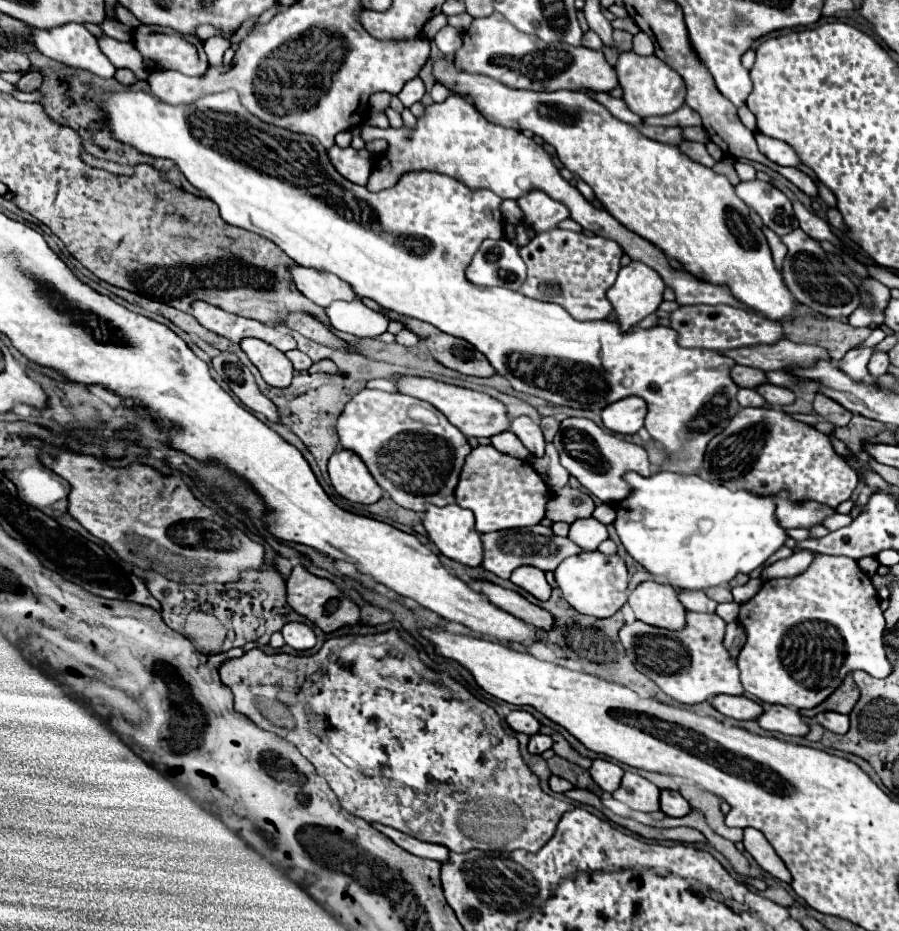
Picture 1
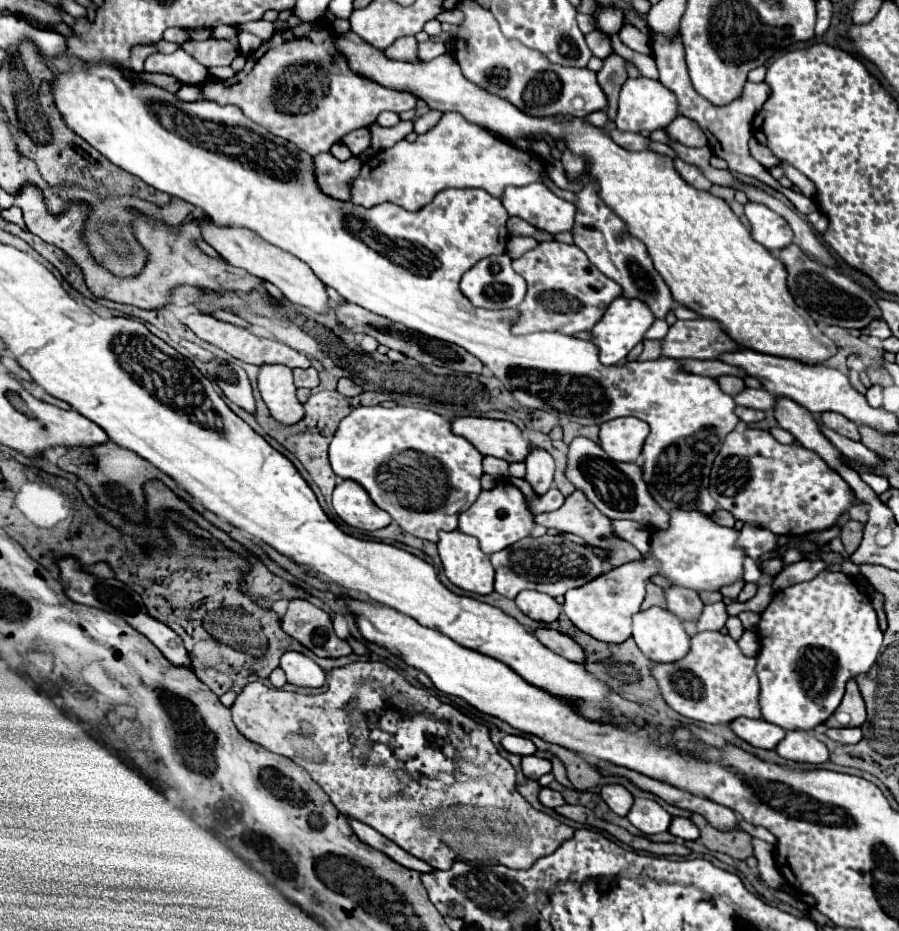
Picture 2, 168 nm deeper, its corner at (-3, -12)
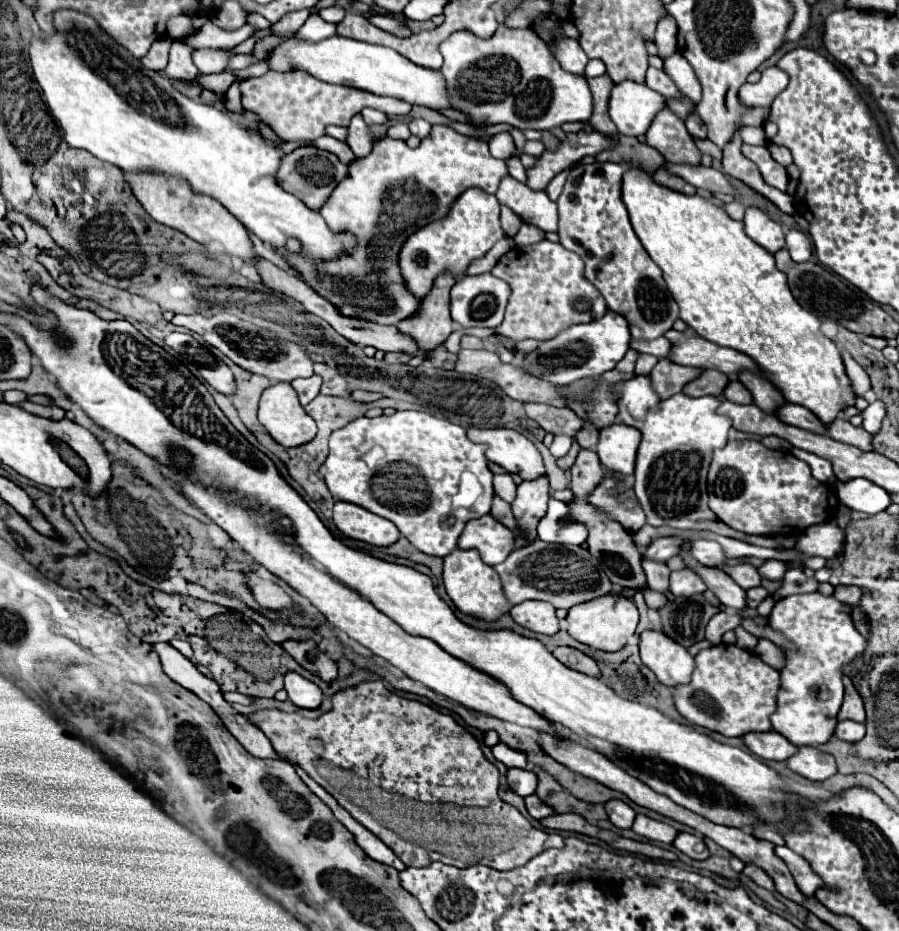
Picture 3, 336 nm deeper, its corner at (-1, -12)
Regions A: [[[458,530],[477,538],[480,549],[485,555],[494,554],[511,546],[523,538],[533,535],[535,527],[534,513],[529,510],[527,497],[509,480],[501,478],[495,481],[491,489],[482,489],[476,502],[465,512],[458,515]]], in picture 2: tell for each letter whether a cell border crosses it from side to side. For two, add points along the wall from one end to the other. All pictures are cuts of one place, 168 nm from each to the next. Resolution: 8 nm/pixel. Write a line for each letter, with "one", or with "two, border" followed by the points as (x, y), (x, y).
A: one

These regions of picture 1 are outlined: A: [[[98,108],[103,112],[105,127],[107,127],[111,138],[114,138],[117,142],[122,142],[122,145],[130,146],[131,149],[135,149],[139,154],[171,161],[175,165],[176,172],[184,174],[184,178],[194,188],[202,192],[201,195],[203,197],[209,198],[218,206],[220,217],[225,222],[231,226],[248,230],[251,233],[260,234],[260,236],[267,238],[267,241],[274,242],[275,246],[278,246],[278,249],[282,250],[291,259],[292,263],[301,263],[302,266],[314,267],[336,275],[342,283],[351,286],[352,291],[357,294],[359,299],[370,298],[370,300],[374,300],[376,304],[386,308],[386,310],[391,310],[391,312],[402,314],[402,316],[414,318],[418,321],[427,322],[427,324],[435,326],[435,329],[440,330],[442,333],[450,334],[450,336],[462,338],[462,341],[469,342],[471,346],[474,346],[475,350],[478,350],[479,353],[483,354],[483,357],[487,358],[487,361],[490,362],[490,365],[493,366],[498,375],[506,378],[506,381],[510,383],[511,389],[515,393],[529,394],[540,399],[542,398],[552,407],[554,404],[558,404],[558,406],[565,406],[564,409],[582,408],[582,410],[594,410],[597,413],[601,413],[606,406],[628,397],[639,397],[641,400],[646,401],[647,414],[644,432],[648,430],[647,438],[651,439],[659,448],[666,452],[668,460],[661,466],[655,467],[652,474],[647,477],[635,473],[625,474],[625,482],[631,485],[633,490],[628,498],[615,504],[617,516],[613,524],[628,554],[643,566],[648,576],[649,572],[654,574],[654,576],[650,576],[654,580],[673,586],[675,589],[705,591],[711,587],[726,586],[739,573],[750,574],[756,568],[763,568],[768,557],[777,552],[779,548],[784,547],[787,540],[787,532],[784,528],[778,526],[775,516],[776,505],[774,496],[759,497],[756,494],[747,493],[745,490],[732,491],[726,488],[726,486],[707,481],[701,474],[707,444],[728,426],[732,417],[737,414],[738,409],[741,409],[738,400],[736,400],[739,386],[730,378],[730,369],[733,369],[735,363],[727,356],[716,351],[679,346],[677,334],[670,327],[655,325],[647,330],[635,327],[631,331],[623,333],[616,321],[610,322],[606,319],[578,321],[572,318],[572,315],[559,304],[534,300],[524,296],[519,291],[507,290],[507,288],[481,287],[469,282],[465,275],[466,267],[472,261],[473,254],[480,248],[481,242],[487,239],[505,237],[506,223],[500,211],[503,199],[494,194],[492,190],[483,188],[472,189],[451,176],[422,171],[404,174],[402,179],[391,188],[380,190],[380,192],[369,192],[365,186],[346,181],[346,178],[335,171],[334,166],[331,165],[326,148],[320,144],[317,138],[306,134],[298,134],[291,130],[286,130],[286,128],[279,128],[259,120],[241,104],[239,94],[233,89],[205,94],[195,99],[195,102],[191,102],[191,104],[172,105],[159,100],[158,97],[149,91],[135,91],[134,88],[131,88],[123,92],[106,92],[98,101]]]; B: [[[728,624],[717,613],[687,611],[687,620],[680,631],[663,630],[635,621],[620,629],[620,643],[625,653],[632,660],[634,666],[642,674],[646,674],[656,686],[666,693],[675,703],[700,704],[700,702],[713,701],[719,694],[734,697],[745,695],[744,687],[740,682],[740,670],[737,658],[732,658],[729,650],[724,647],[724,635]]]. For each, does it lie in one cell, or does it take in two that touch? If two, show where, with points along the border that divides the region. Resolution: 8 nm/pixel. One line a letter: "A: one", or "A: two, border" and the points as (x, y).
A: two, border (653, 472), (671, 470), (679, 473), (700, 474)
B: one

